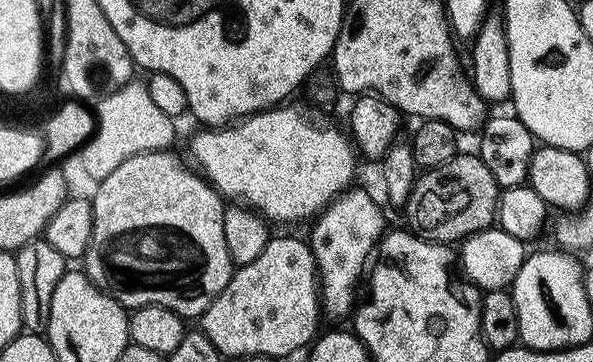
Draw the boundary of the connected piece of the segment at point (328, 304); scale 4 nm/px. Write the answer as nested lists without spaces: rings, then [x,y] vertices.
[[[351,187],[338,196],[314,220],[309,234],[311,252],[319,270],[319,301],[324,316],[343,319],[357,306],[355,290],[360,290],[368,270],[367,258],[378,248],[387,225],[374,197],[363,189]]]

